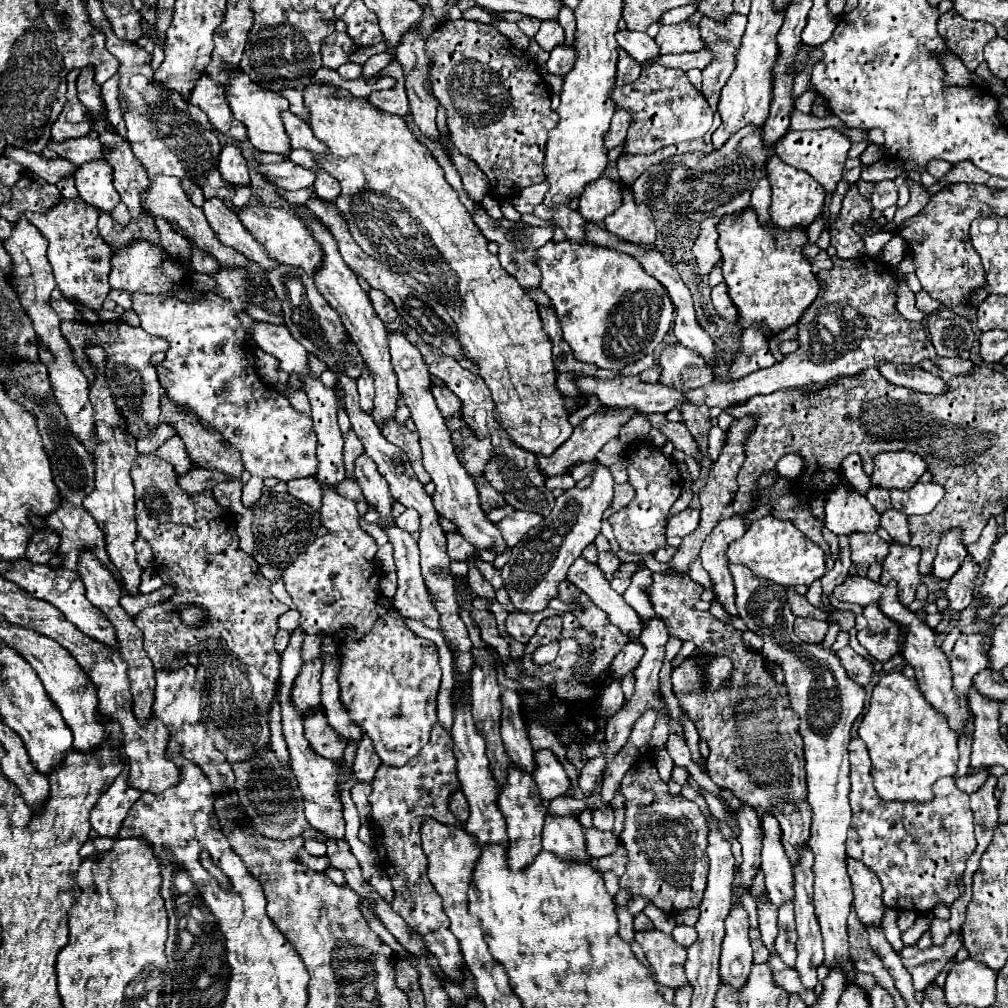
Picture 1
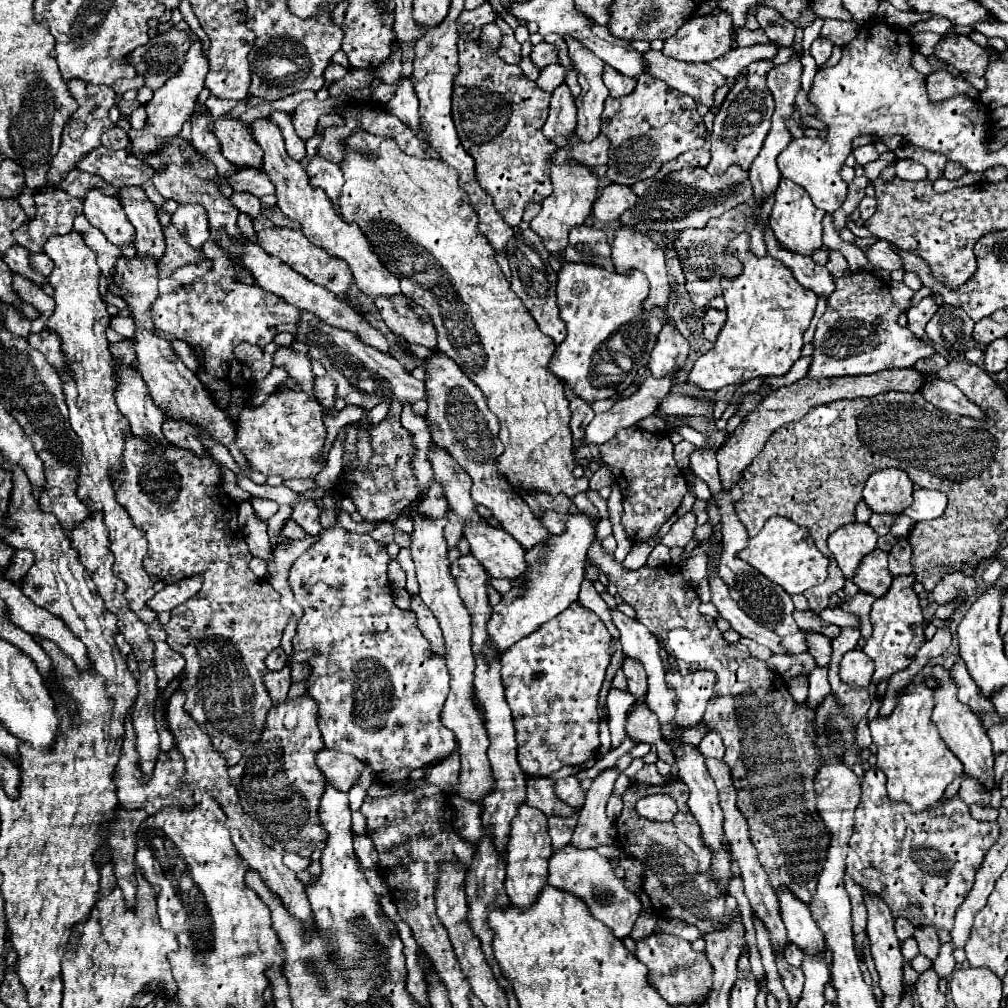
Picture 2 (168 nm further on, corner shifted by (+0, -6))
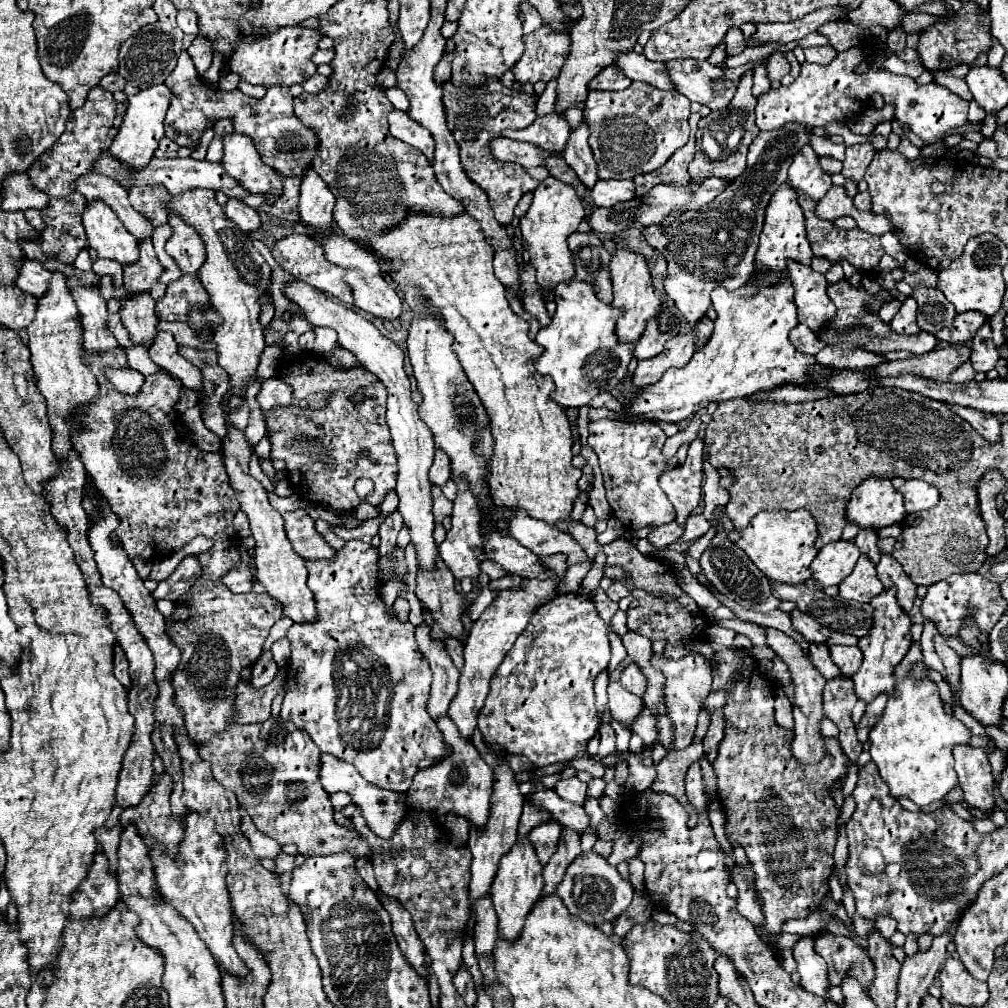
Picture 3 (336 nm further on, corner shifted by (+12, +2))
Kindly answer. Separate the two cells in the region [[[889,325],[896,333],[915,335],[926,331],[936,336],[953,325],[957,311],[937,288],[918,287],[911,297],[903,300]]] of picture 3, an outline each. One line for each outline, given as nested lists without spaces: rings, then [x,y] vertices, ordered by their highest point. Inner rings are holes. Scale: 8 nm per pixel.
[[[918,287],[912,296],[918,306],[916,325],[920,331],[936,336],[939,331],[953,325],[957,311],[939,289]]]
[[[913,296],[906,297],[900,308],[901,309],[895,314],[891,323],[889,323],[892,329],[894,329],[896,333],[909,336],[920,332],[916,325],[916,312],[918,306]]]

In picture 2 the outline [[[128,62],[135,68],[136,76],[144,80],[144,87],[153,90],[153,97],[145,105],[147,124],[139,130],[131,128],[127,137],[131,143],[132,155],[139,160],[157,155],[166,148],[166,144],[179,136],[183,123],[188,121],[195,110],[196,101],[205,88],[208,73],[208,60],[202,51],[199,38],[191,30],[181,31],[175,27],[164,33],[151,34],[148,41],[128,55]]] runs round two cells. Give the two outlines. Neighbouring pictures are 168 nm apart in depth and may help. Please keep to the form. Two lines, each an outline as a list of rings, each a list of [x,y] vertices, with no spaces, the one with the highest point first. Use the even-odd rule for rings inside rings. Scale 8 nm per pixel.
[[[171,27],[164,33],[151,34],[145,44],[128,55],[128,62],[144,80],[144,87],[155,92],[179,74],[189,49],[187,32]]]
[[[191,30],[187,32],[190,38],[190,49],[187,51],[185,64],[175,78],[165,82],[163,87],[160,87],[153,93],[151,100],[145,105],[147,110],[147,124],[139,130],[131,128],[128,130],[127,137],[131,143],[132,155],[135,155],[139,160],[146,160],[147,156],[157,155],[166,148],[166,144],[174,137],[179,136],[183,123],[188,121],[195,110],[196,101],[205,88],[204,82],[208,73],[208,60],[202,51],[202,44],[199,38]]]

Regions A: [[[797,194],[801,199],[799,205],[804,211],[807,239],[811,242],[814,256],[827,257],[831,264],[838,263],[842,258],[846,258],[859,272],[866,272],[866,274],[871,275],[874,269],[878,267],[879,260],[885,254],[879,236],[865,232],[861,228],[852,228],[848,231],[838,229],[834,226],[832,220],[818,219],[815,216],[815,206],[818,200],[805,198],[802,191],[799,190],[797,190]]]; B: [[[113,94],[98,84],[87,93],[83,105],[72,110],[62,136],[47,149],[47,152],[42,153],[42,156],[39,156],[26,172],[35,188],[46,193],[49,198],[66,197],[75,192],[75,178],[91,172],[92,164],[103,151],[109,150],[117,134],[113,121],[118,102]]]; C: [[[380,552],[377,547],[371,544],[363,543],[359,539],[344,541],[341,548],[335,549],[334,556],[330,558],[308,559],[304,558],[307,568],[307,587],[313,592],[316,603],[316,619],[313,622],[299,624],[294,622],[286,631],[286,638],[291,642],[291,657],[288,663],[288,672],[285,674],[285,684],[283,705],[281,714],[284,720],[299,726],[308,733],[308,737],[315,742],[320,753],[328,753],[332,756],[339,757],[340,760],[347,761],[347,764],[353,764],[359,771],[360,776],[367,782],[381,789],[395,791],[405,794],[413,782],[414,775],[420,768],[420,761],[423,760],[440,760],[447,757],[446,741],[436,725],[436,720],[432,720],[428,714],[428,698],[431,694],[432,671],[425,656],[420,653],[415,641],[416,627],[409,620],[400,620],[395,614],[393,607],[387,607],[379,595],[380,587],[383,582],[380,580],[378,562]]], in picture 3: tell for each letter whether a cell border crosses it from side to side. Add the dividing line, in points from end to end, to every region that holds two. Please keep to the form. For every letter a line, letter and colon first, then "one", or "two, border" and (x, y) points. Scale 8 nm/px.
A: one
B: one
C: one

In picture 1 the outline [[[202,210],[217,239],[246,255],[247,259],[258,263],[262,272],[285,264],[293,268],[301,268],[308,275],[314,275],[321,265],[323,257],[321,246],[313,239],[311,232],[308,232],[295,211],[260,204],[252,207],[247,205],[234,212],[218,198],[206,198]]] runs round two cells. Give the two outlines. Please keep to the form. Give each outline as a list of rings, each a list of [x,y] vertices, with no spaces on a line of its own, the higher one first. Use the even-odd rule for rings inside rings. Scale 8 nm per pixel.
[[[206,198],[202,210],[207,222],[215,231],[217,239],[228,247],[246,255],[247,259],[258,263],[262,272],[280,265],[275,259],[267,256],[267,252],[263,250],[259,242],[255,241],[239,222],[236,212],[227,207],[224,201],[218,198]]]
[[[260,204],[239,208],[236,215],[253,239],[258,241],[263,250],[267,252],[267,256],[275,259],[279,264],[301,268],[308,275],[314,275],[317,268],[320,267],[323,257],[321,246],[313,239],[311,232],[308,232],[307,227],[295,214],[295,211]]]

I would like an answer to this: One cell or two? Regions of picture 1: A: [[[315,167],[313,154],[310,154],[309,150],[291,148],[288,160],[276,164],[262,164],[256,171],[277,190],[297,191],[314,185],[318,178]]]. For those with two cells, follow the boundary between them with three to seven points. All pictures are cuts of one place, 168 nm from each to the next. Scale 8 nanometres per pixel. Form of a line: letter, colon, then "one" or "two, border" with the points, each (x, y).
A: two, border (288, 160), (301, 164), (314, 168)

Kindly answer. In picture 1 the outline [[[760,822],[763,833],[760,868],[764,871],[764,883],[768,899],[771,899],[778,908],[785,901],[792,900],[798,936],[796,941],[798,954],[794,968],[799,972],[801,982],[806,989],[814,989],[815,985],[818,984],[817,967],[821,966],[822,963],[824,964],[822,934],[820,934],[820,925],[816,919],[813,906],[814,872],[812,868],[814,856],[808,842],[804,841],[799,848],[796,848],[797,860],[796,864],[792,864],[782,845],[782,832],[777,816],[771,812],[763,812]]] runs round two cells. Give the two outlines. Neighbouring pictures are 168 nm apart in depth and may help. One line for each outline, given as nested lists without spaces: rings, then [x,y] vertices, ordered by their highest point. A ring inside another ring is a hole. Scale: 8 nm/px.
[[[763,812],[760,817],[763,833],[760,868],[764,871],[768,899],[776,907],[792,900],[792,862],[782,845],[782,832],[777,816]]]
[[[807,841],[802,842],[799,848],[796,848],[797,860],[796,864],[792,864],[792,906],[794,906],[794,917],[798,939],[796,941],[797,959],[795,969],[799,972],[802,984],[806,989],[814,989],[818,983],[817,967],[824,964],[824,946],[822,934],[820,934],[820,925],[815,916],[813,906],[814,894],[814,856],[811,847]]]

